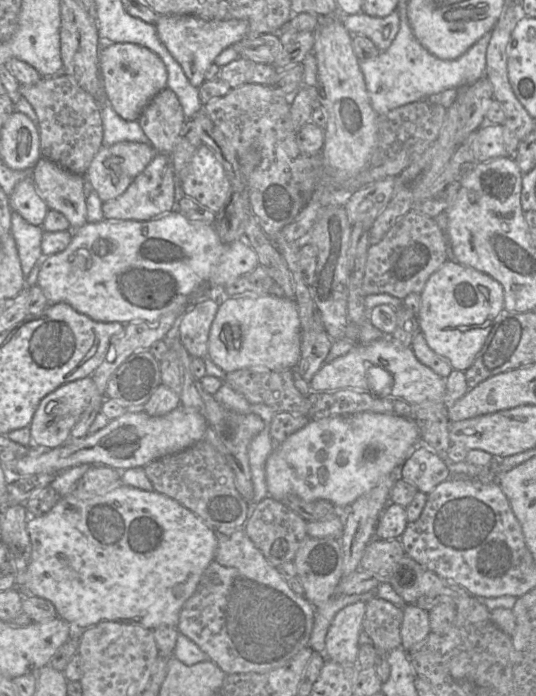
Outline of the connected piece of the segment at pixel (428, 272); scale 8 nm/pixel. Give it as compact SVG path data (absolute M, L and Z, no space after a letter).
M409 211L379 243L369 246L363 279L364 295L389 294L403 301L411 293L420 294L430 276L448 260L446 247L447 237L434 218Z

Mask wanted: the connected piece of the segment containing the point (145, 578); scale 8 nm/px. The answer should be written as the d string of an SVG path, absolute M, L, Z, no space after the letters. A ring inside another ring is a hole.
M121 483L90 499L79 499L73 493L60 497L50 511L29 518L27 531L31 541L31 556L24 574L24 591L50 601L58 617L70 623L75 630L81 631L102 621L137 624L151 630L161 625L177 627L182 606L196 590L203 573L214 559L218 546L218 534L176 500L156 491L144 491Z

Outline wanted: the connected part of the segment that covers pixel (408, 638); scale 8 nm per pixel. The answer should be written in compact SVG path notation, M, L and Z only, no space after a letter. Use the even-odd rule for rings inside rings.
M406 604L401 624L401 646L409 653L412 648L422 642L429 633L429 612L414 605Z

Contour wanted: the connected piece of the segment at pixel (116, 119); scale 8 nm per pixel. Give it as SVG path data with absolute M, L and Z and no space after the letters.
M101 104L100 115L103 127L102 146L111 146L119 142L150 144L138 120L122 119L109 104Z

